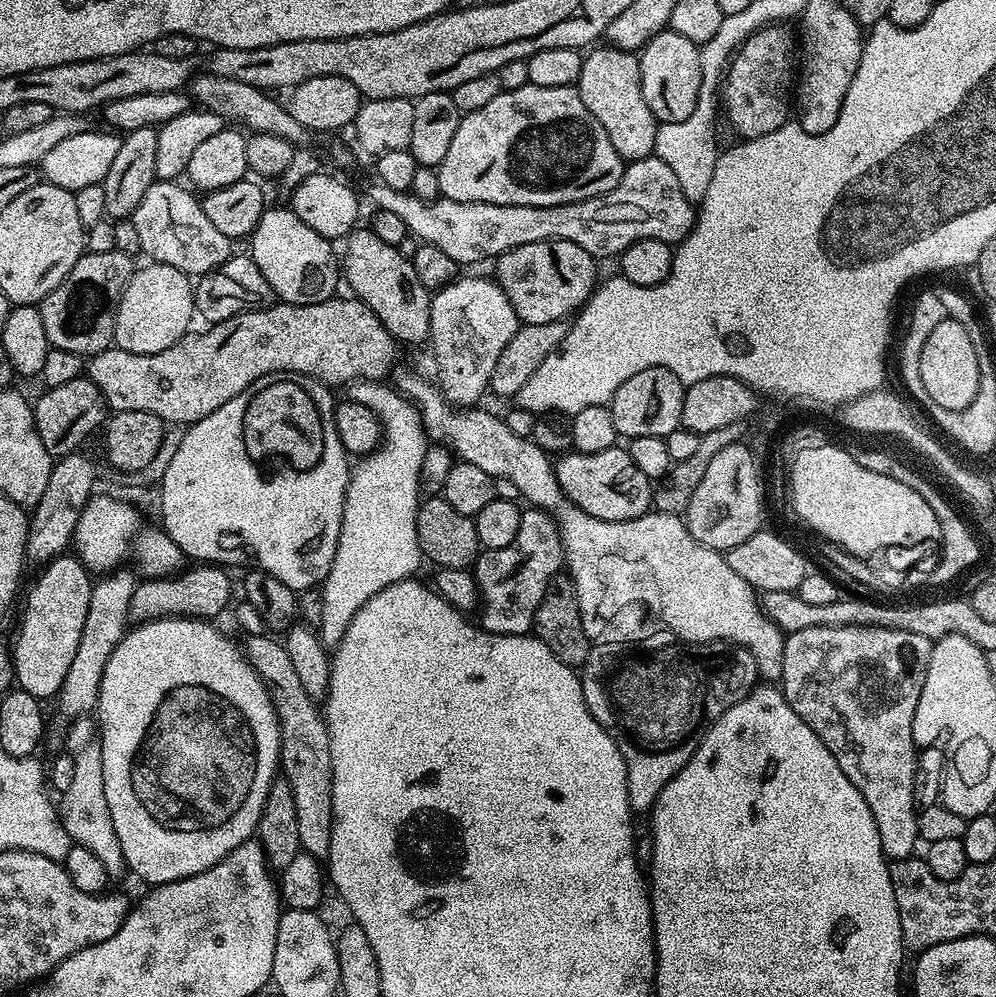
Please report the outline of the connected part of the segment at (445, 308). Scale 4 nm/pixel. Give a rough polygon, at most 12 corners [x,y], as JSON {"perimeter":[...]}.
{"perimeter":[[495,279],[432,296],[430,345],[452,406],[489,391],[522,321]]}

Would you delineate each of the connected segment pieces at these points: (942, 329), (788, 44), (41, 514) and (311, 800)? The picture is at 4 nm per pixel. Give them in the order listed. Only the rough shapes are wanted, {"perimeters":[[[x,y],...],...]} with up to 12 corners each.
{"perimeters":[[[947,318],[920,355],[926,394],[946,410],[974,402],[978,356]],[[781,22],[736,49],[718,88],[744,140],[789,123],[798,36]],[[80,450],[59,457],[30,512],[29,561],[67,553],[94,495]],[[268,634],[242,651],[280,719],[282,772],[300,847],[327,857],[328,721]]]}

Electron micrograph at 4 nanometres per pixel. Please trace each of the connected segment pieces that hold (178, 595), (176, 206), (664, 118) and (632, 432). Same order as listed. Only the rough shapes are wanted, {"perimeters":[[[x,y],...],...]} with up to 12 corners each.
{"perimeters":[[[201,563],[137,583],[133,625],[216,618],[232,596],[223,567]],[[156,180],[130,219],[149,261],[199,278],[234,244],[181,184]],[[658,32],[640,49],[642,98],[686,122],[702,86],[700,45]],[[638,370],[610,405],[617,437],[669,436],[685,387]]]}

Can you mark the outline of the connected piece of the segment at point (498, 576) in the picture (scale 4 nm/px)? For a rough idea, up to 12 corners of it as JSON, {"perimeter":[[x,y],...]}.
{"perimeter":[[521,511],[514,542],[481,551],[479,627],[531,633],[564,567],[555,520]]}

